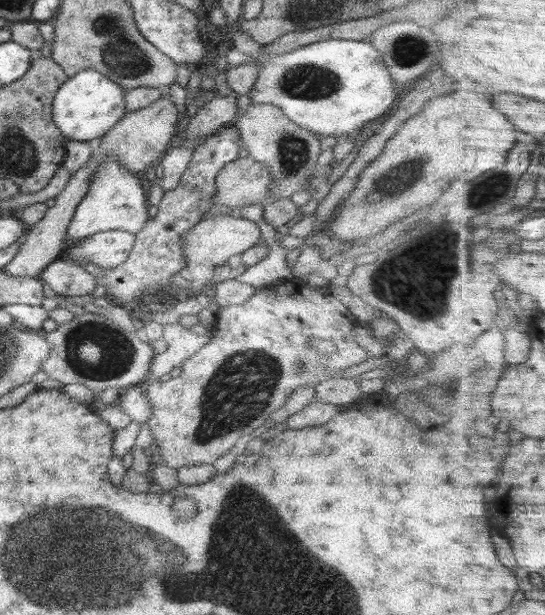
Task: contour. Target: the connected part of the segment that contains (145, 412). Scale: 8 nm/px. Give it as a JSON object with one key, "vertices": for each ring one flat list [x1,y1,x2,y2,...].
{"vertices":[[144,384,129,386,121,391,116,405,126,413,132,421,147,423,154,413,154,406,148,401,147,388]]}

